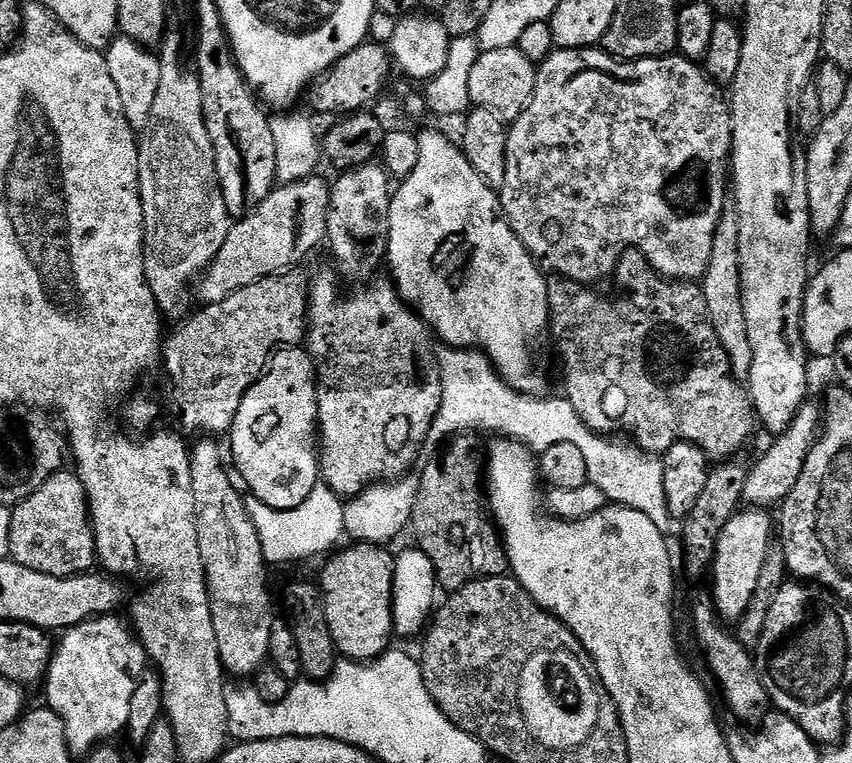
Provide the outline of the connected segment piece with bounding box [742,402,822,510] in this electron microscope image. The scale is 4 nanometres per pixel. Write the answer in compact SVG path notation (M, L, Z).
M805 402L798 414L790 422L785 432L779 433L776 440L760 456L760 461L748 469L743 503L756 510L768 510L779 505L790 494L793 484L798 482L798 474L802 474L802 466L815 446L822 431L822 408L819 403Z

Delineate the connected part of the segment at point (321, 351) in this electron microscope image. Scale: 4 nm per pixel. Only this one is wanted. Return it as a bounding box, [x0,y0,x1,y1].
[306,268,442,498]

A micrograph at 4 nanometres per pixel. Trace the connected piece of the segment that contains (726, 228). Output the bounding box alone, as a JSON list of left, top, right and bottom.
[702,211,752,382]

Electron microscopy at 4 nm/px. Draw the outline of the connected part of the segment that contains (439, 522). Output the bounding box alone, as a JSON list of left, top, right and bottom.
[410,434,508,593]

